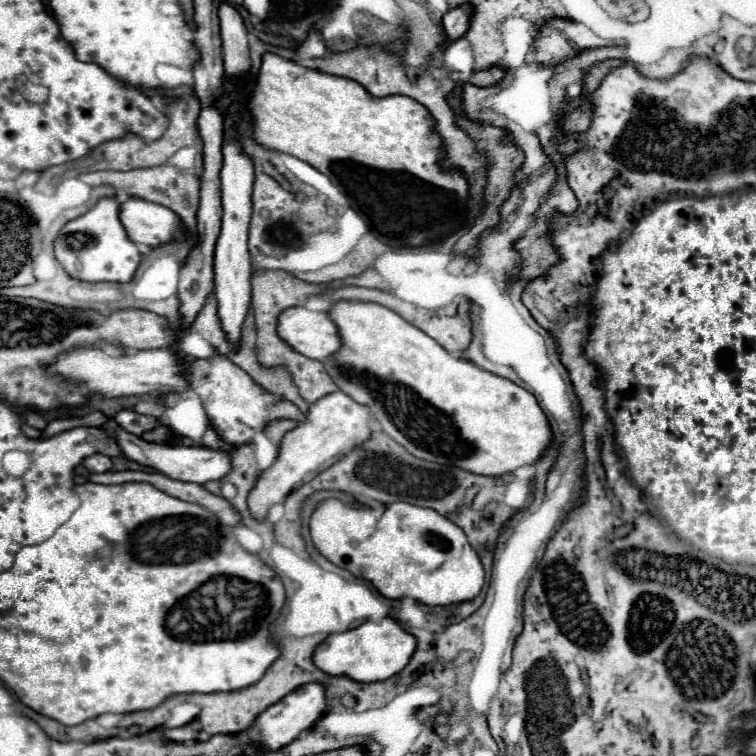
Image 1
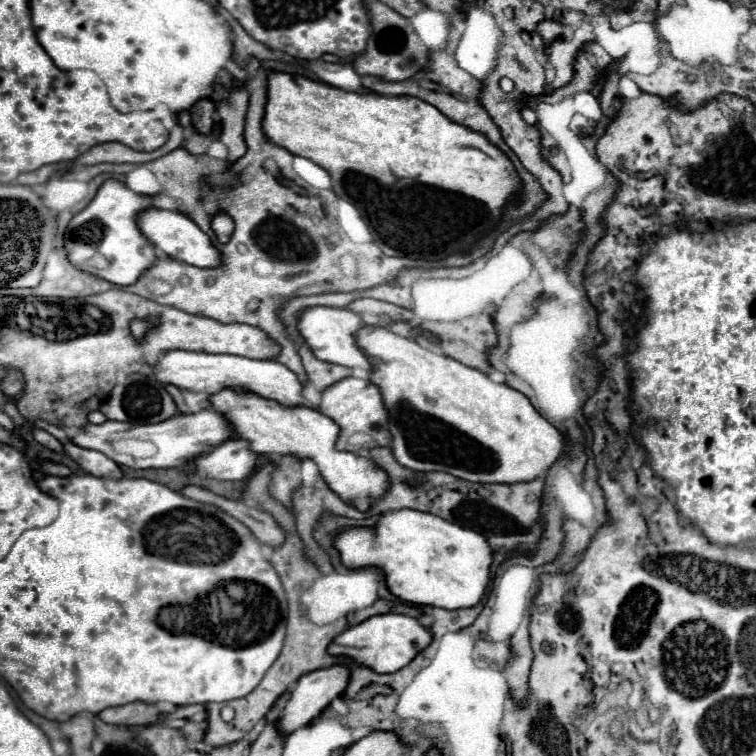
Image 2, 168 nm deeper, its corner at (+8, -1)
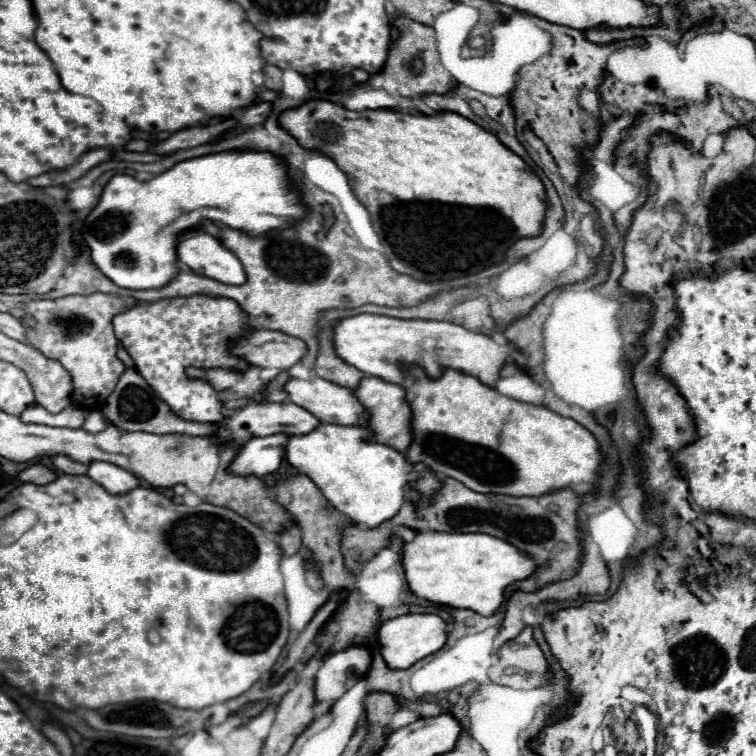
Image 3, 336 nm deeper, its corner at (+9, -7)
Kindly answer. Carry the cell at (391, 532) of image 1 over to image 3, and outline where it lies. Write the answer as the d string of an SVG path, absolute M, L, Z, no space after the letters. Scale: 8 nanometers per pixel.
M418 532L416 538L404 546L402 562L412 594L444 606L470 608L482 616L492 616L502 606L506 588L518 580L530 578L538 568L536 560L528 552L520 552L506 540L494 538L490 534L452 534L452 532Z

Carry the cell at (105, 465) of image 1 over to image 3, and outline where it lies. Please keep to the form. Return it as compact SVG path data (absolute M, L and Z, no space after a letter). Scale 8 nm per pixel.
M108 462L90 464L88 476L100 486L104 486L110 494L126 494L140 486L140 480L134 474L130 474L128 470L116 464L108 464Z

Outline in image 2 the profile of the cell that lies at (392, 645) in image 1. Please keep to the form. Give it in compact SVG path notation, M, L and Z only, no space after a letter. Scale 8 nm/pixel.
M389 612L389 614L371 616L357 626L349 626L329 644L327 652L331 656L349 658L355 664L367 666L369 670L377 674L389 674L389 672L397 672L403 666L407 666L429 642L431 642L431 632L423 628L415 618Z

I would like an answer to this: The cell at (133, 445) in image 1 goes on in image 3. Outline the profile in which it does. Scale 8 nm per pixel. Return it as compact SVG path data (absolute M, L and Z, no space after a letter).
M272 434L264 438L252 438L248 440L242 450L236 454L236 460L232 462L232 472L236 474L252 474L252 476L266 476L278 470L284 448L288 442L288 434Z

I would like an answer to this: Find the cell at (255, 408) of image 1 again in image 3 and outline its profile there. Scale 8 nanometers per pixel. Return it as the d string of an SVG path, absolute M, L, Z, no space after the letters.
M320 424L320 428L308 436L290 436L286 458L294 468L316 482L332 508L344 512L344 516L352 516L356 524L364 524L368 528L376 528L394 518L400 512L408 490L414 488L422 498L430 500L442 486L442 480L434 470L420 462L412 464L402 452L374 442L368 428Z

